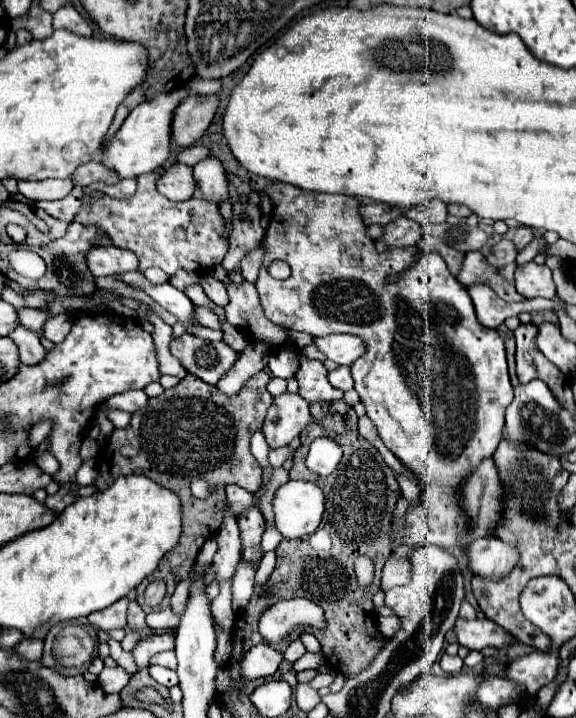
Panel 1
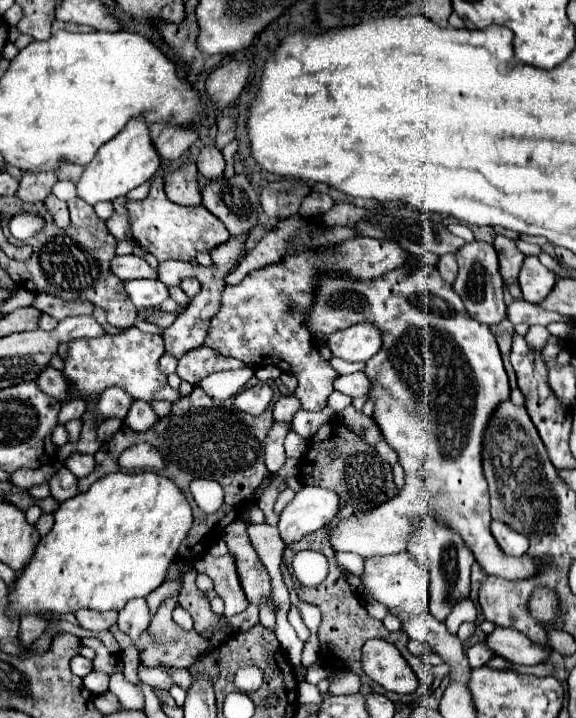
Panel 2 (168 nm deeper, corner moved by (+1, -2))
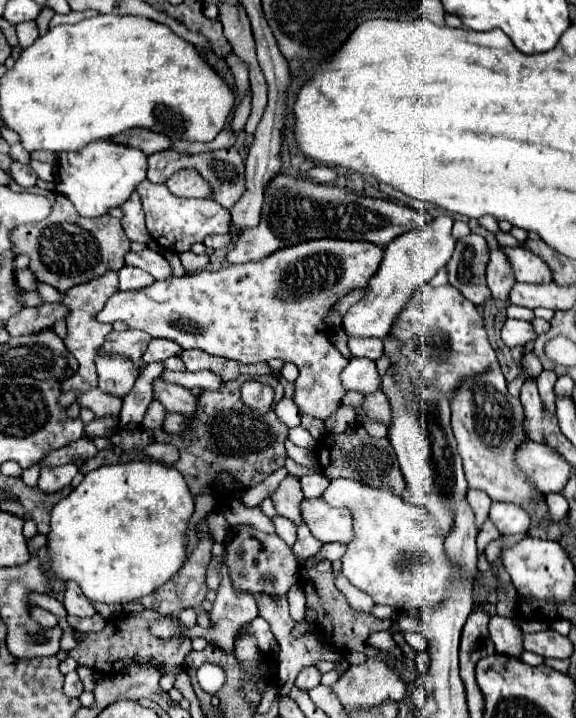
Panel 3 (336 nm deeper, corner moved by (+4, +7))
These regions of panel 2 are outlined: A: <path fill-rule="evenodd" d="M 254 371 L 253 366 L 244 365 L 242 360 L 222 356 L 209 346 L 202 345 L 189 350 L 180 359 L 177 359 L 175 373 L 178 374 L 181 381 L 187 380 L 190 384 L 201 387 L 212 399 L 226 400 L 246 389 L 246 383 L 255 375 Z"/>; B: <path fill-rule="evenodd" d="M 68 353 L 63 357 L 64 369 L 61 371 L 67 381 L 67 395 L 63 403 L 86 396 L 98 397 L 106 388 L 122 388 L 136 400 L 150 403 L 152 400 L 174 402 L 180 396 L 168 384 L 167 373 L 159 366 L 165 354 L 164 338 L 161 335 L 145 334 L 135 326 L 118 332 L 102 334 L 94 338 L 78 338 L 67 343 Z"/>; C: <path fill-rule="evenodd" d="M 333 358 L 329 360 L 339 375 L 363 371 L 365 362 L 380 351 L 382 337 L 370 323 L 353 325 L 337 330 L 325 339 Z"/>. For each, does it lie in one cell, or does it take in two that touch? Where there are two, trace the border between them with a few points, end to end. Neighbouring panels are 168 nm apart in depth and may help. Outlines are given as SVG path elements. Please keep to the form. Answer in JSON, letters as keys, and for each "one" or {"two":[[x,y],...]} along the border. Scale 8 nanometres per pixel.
{"A":{"two":[[244,366],[214,371],[197,384]]},"B":"one","C":{"two":[[333,357],[352,362],[362,361],[364,363]]}}

